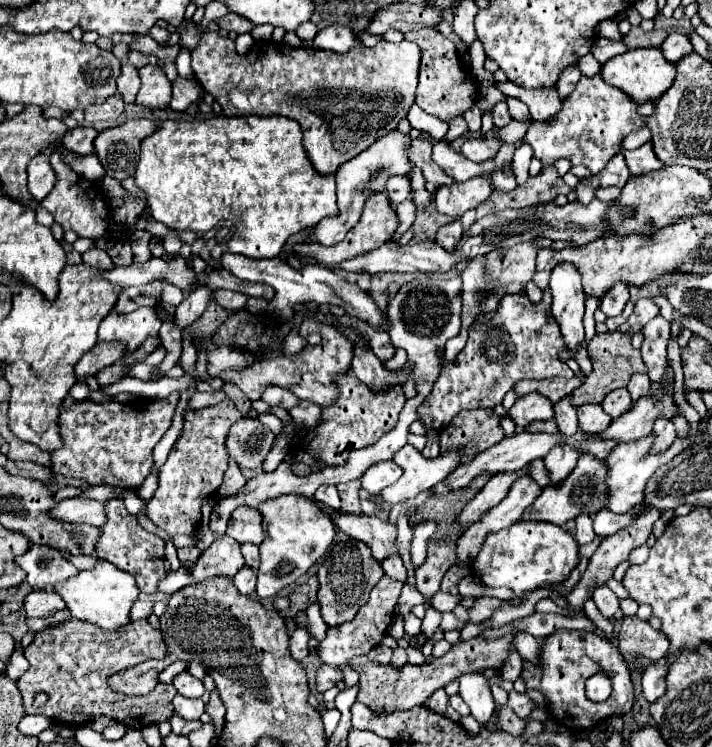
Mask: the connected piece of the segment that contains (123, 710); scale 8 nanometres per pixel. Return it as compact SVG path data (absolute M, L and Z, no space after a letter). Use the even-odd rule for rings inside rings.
M70 619L62 625L48 627L34 635L34 641L24 649L30 661L28 671L18 679L18 689L24 699L26 713L40 713L54 723L64 723L70 727L82 727L94 717L110 717L128 729L142 729L148 725L158 725L168 721L172 711L172 699L176 695L173 684L158 683L158 687L144 697L126 697L114 693L108 687L108 675L120 669L134 667L144 659L164 659L166 643L158 629L154 629L146 619L130 623L120 633L98 631L96 625ZM46 693L48 701L42 707L34 707L34 697Z

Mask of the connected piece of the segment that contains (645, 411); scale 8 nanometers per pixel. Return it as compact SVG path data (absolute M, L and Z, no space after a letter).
M674 383L664 387L662 397L654 397L652 393L644 395L644 399L638 399L628 413L614 419L602 435L606 439L618 439L618 441L634 441L642 439L652 431L652 425L658 417L674 419L680 415L680 409L674 401Z

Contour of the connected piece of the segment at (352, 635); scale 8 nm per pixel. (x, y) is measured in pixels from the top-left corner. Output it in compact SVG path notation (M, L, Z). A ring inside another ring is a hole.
M382 575L382 579L370 591L368 603L356 613L356 617L352 621L348 621L348 623L342 623L338 627L328 629L328 635L322 641L318 655L320 655L320 659L326 665L334 665L334 667L344 669L344 683L348 687L352 687L352 685L358 683L358 675L356 675L356 671L352 671L350 659L356 657L356 655L366 655L370 649L374 649L376 645L380 645L380 641L386 635L386 629L388 629L388 625L390 625L390 621L394 617L394 609L396 609L398 597L400 597L400 589L402 589L400 581L388 579L388 575Z

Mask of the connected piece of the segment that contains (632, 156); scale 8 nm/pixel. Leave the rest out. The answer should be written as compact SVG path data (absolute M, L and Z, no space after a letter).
M650 141L644 143L640 149L624 151L624 157L632 175L646 175L648 171L658 171L660 167L664 167L660 161L656 161Z

